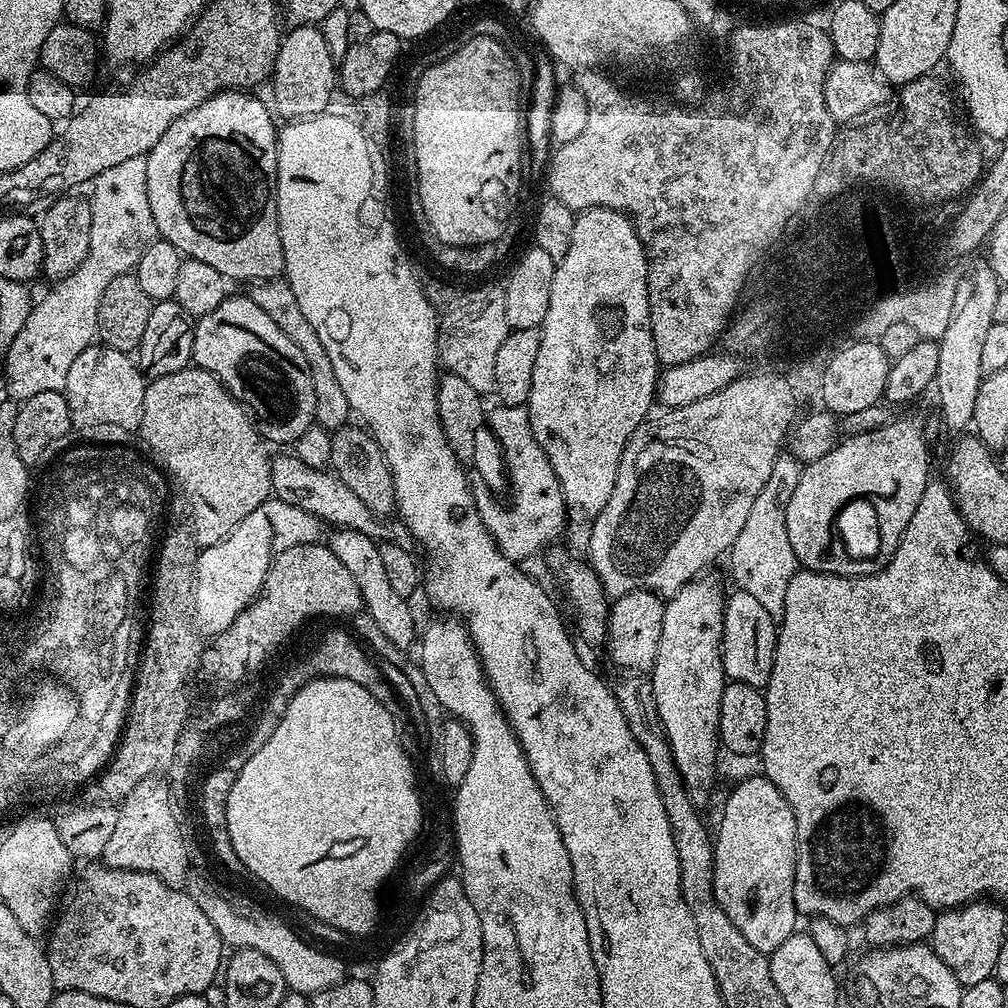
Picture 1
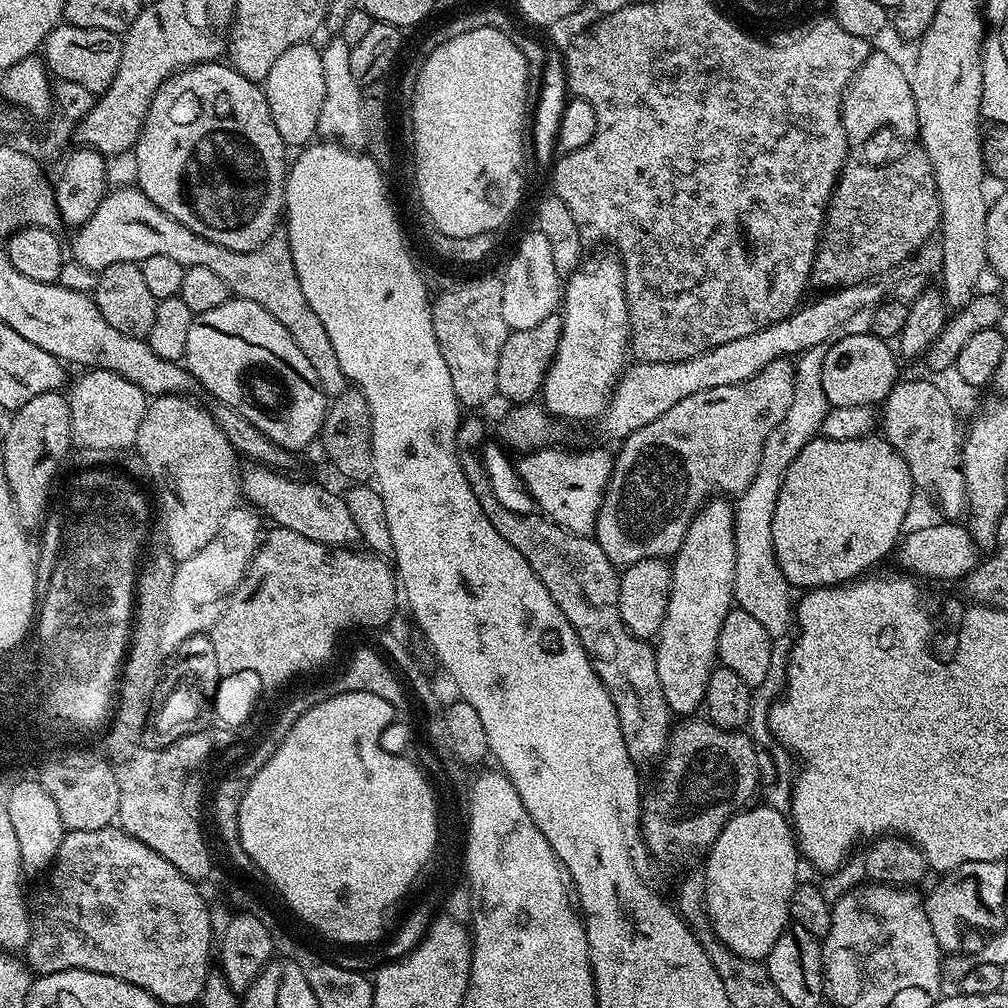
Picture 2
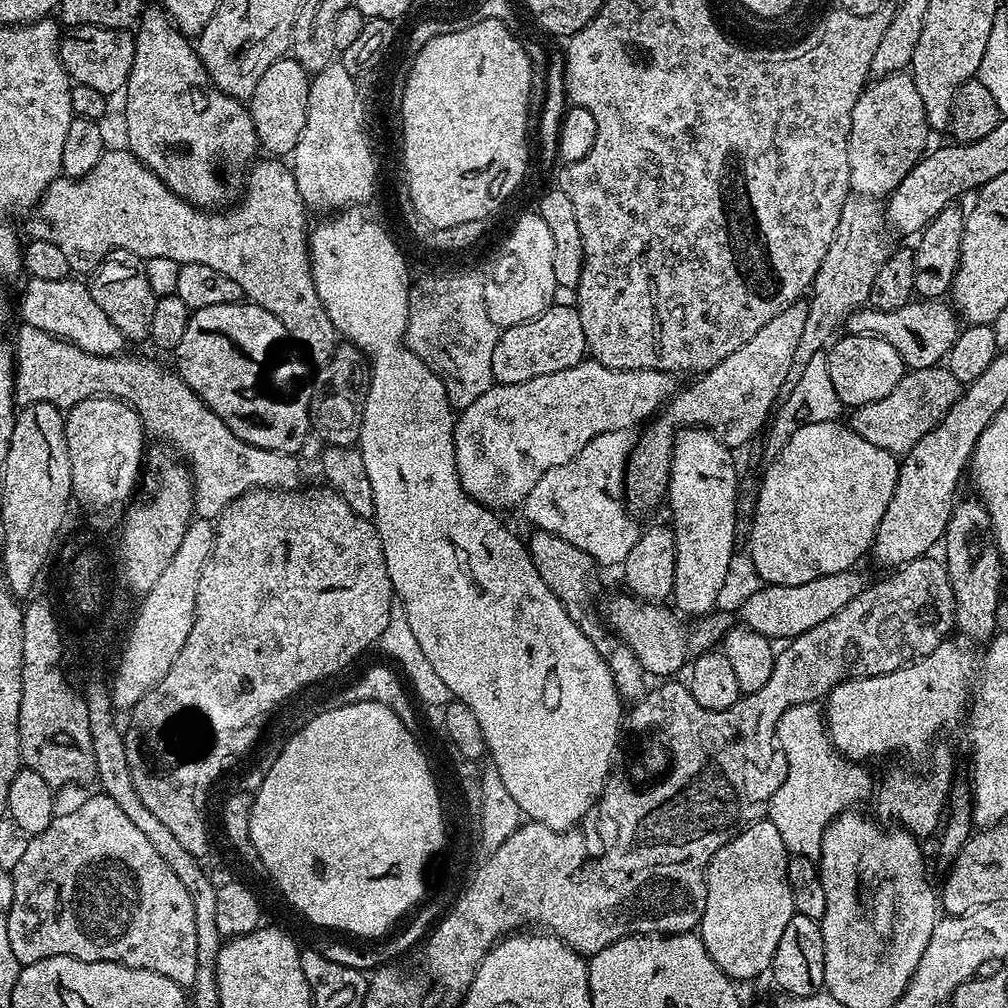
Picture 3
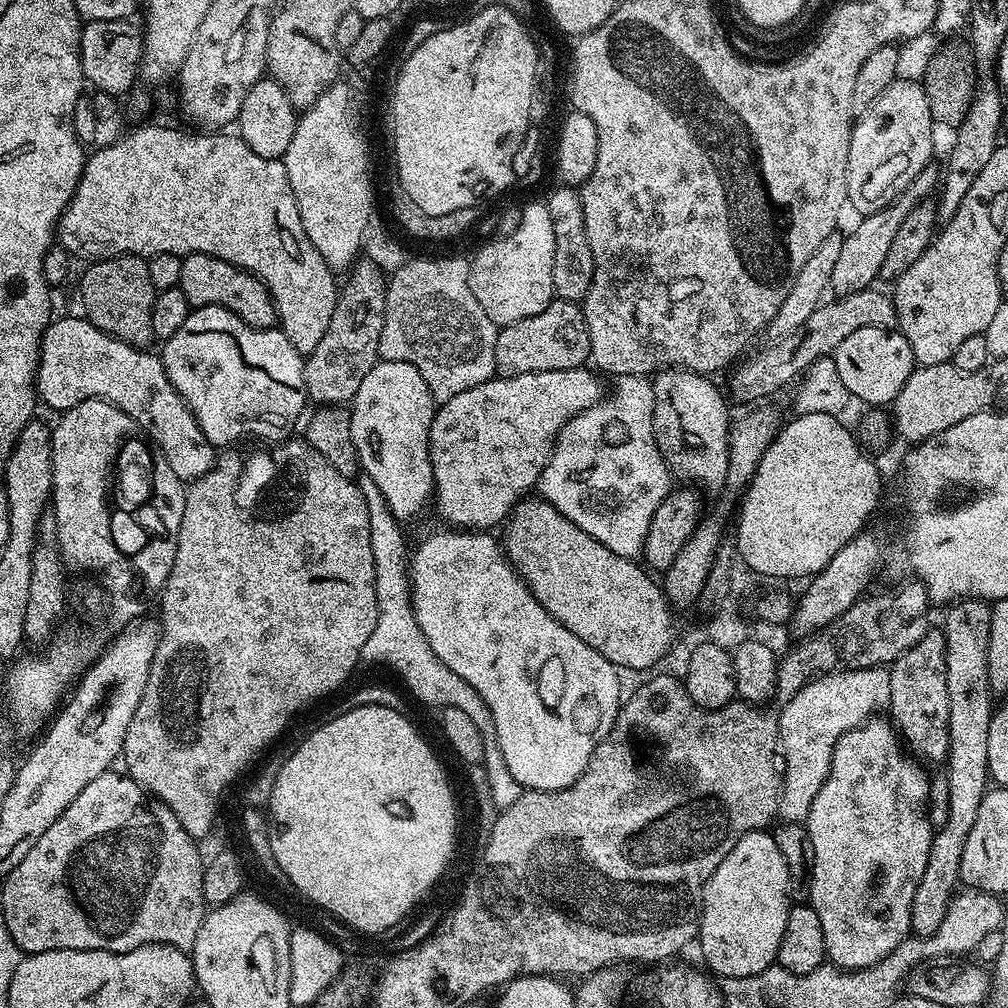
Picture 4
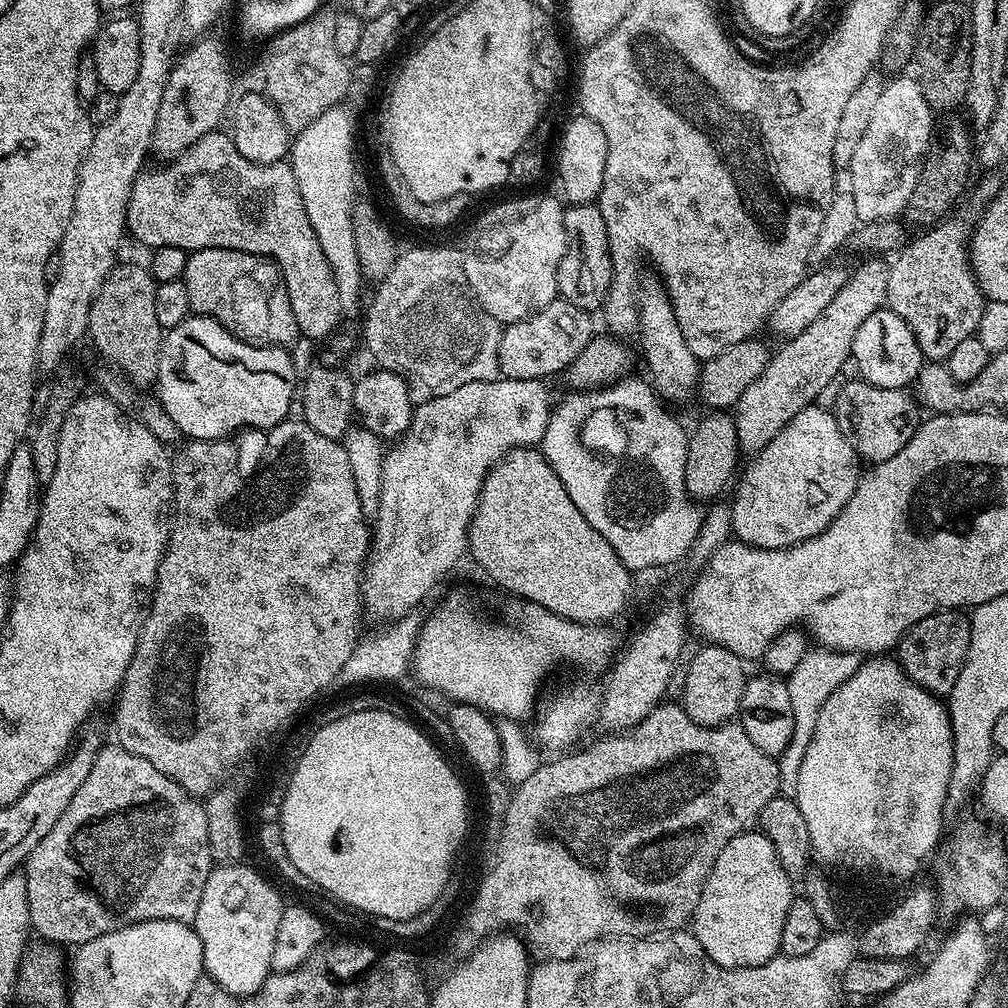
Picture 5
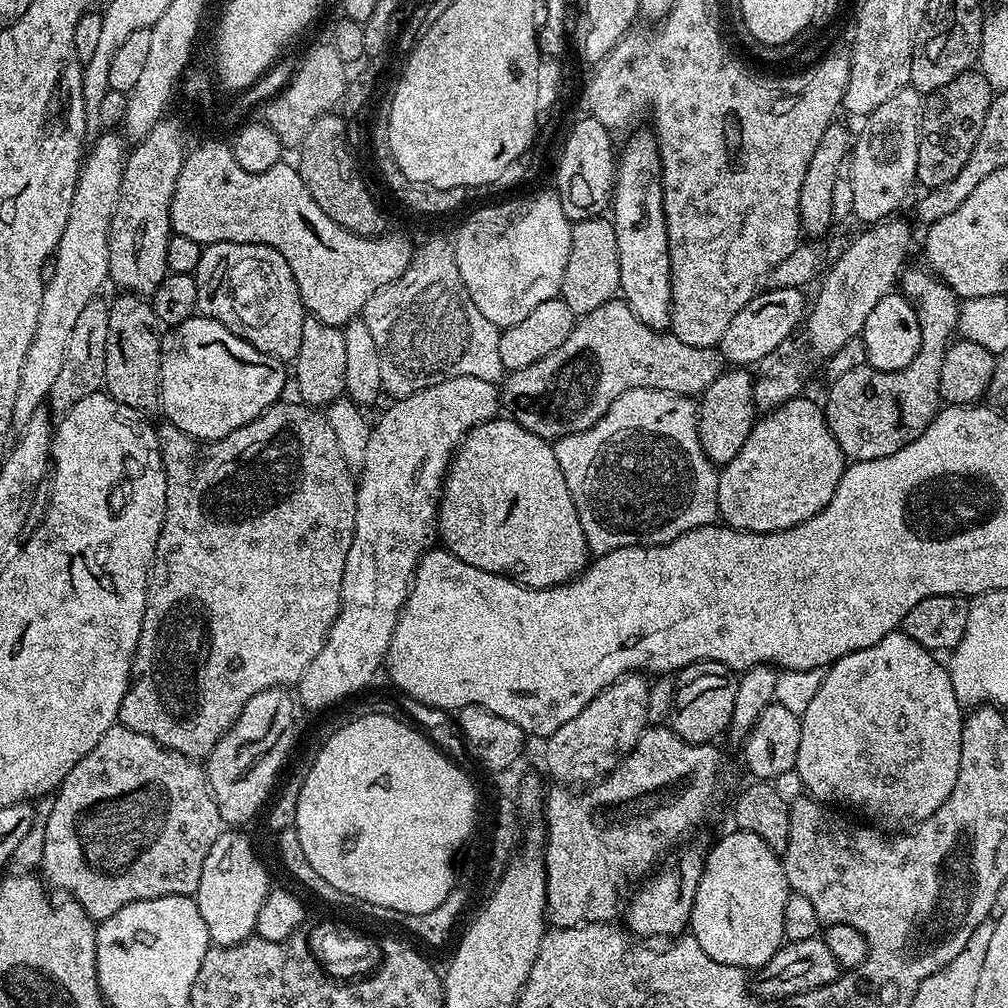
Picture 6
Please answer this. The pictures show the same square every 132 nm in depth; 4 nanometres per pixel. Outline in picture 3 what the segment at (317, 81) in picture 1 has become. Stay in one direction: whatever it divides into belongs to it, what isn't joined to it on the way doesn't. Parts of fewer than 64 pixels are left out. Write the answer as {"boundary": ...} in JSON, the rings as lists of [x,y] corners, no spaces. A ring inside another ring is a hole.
{"boundary":[[[294,58],[276,60],[266,69],[266,74],[258,78],[252,99],[247,101],[248,113],[256,124],[256,135],[261,149],[269,157],[288,158],[302,138],[302,126],[306,126],[308,106],[308,86],[310,73]]]}

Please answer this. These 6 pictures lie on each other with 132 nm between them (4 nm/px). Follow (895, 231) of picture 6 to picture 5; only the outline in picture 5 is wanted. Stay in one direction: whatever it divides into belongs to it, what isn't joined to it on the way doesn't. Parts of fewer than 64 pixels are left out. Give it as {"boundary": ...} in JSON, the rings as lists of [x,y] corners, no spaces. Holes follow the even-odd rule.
{"boundary":[[[868,258],[849,275],[847,282],[834,294],[834,302],[802,330],[802,334],[785,339],[780,349],[775,349],[766,370],[746,386],[742,398],[734,406],[734,419],[738,430],[738,446],[741,453],[755,454],[765,448],[804,408],[813,407],[823,392],[833,387],[832,379],[849,363],[854,334],[858,326],[870,318],[879,308],[885,307],[888,295],[886,282],[888,269],[880,258]]]}

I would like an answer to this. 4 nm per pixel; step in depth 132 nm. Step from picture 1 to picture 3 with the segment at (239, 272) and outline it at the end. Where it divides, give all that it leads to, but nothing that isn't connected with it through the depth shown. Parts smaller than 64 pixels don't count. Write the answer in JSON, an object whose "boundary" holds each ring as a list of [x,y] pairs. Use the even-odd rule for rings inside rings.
{"boundary":[[[145,7],[134,35],[134,66],[122,93],[128,151],[195,208],[224,210],[235,205],[244,194],[248,173],[258,156],[256,124],[247,107],[213,86],[193,41],[169,20],[163,7]]]}

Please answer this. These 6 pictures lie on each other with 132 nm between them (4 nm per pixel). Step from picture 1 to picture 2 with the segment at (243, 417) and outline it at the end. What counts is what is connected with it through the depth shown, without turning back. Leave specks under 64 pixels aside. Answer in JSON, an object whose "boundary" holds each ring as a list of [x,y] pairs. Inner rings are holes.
{"boundary":[[[166,395],[157,396],[149,399],[148,409],[142,414],[142,422],[137,424],[134,429],[134,441],[136,440],[136,452],[140,456],[144,456],[144,468],[148,471],[148,476],[152,479],[152,484],[156,487],[156,500],[160,503],[160,512],[164,517],[161,518],[160,524],[164,527],[164,540],[166,551],[173,560],[179,562],[190,558],[194,554],[198,554],[198,550],[202,550],[202,546],[206,546],[206,542],[210,542],[220,533],[222,526],[222,518],[226,518],[226,514],[232,508],[237,507],[238,501],[241,499],[242,489],[240,487],[240,472],[236,468],[236,460],[238,461],[238,453],[232,449],[232,444],[226,438],[226,434],[218,426],[218,422],[214,422],[214,418],[204,409],[203,404],[195,399],[189,398],[187,395]]]}

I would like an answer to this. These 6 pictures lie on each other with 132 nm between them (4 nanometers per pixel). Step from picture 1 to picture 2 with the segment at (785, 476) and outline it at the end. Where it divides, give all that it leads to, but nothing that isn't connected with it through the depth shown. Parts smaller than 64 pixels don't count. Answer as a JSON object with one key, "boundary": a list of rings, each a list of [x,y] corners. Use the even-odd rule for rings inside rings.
{"boundary":[[[836,336],[836,339],[825,339],[797,359],[790,410],[786,410],[786,418],[770,430],[770,438],[766,438],[762,446],[762,462],[758,462],[754,482],[750,482],[750,486],[746,486],[746,490],[734,500],[734,600],[738,607],[746,610],[746,614],[751,614],[763,626],[766,634],[774,638],[786,635],[788,627],[791,629],[794,624],[794,608],[791,603],[788,605],[790,585],[774,554],[774,506],[778,504],[778,494],[790,462],[798,458],[809,442],[820,436],[822,418],[826,418],[830,407],[822,387],[822,365],[827,351],[842,340],[841,336]]]}

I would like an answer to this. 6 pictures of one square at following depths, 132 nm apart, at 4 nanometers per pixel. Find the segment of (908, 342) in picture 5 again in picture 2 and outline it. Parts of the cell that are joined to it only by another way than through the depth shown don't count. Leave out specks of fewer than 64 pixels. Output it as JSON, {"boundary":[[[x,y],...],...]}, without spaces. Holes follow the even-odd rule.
{"boundary":[[[871,331],[842,338],[827,351],[822,365],[822,387],[831,407],[838,406],[876,406],[890,394],[898,382],[896,376],[897,353],[893,345],[879,340]]]}

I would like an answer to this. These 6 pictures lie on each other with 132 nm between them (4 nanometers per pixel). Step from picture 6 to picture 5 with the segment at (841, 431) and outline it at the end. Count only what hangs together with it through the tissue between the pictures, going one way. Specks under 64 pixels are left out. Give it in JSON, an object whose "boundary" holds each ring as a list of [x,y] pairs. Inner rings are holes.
{"boundary":[[[956,215],[933,223],[913,240],[911,237],[891,257],[892,264],[890,260],[887,265],[887,307],[911,323],[912,333],[928,362],[947,361],[950,350],[954,350],[962,338],[977,335],[986,303],[972,265],[968,263],[970,224]],[[853,378],[844,389],[836,392],[836,406],[834,415],[842,434],[846,434],[846,442],[854,446],[856,455],[861,461],[871,462],[872,464],[881,464],[886,458],[894,458],[906,442],[910,442],[912,435],[916,433],[917,428],[922,423],[921,405],[918,403],[915,395],[908,388],[879,388],[873,384],[868,384],[859,378]]]}

